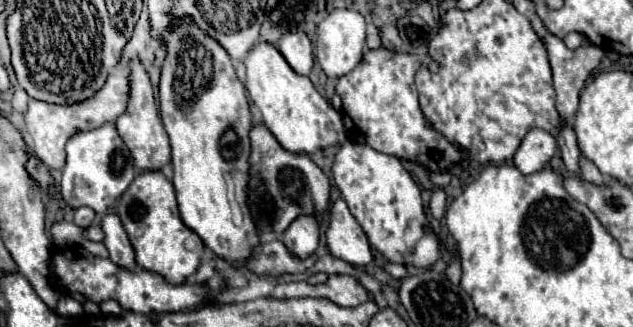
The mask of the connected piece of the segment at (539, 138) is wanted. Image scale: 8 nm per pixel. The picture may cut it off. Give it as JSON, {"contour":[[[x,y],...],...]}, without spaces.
{"contour":[[[539,128],[529,130],[519,150],[515,152],[515,166],[523,174],[533,174],[537,170],[543,170],[555,152],[557,152],[555,134],[539,130]]]}

